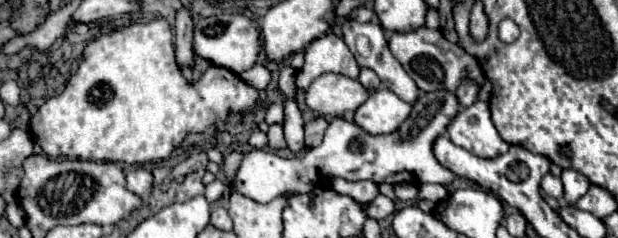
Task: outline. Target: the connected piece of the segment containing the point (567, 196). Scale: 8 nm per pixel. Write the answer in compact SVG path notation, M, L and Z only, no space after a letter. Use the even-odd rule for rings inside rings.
M572 168L562 172L562 184L564 184L564 200L568 204L574 204L576 200L580 200L590 188L588 178L584 178L580 172L576 172Z

